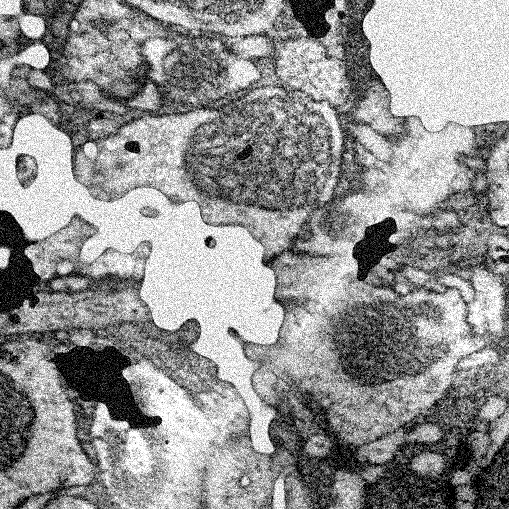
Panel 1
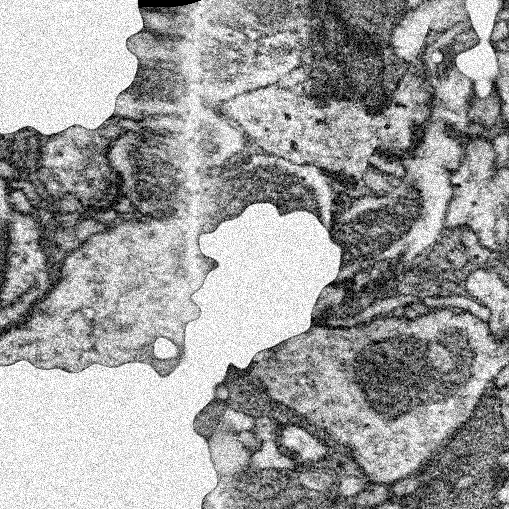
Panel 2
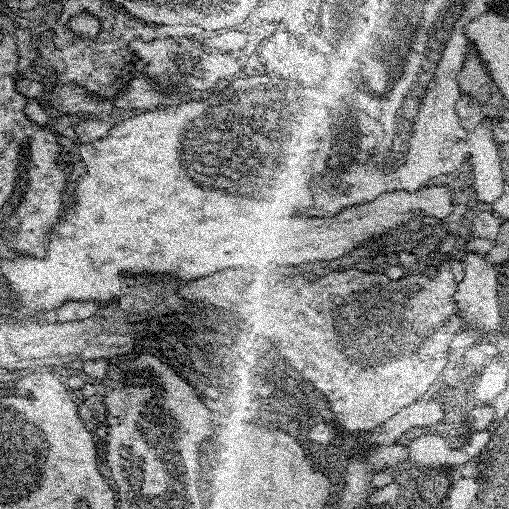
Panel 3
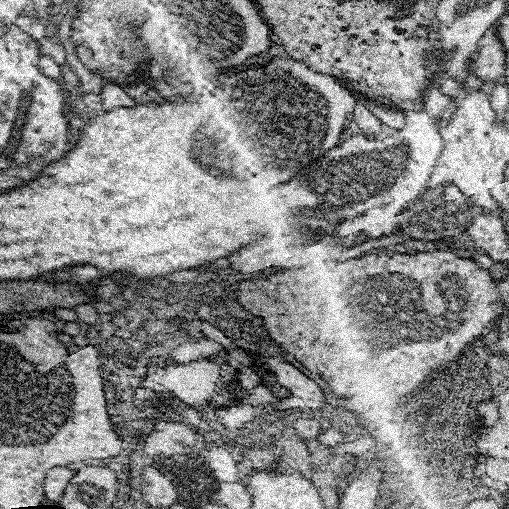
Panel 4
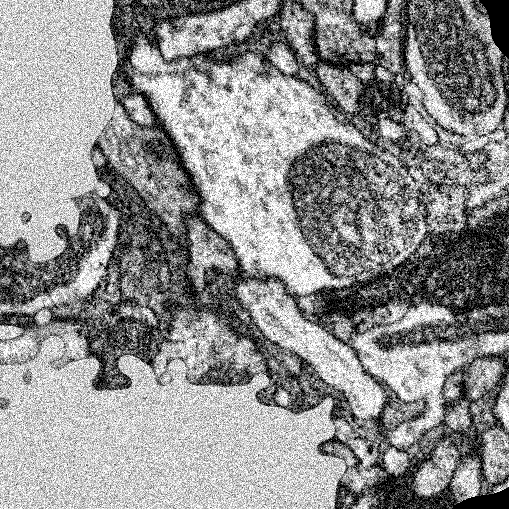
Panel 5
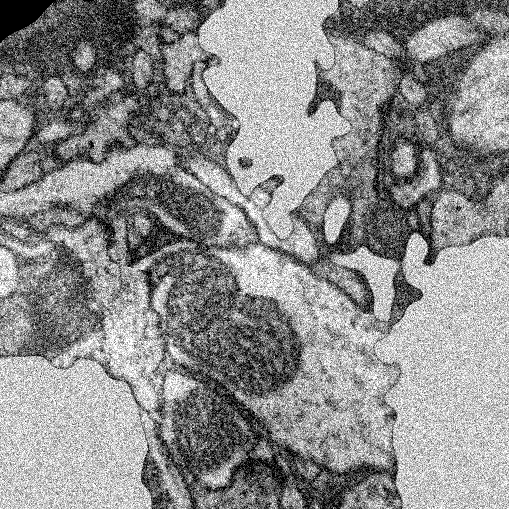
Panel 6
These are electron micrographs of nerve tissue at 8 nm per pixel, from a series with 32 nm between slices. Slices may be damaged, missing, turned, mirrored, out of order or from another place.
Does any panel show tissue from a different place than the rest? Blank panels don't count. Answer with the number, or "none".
none

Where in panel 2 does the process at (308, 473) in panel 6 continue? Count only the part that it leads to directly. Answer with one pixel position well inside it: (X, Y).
(87, 226)

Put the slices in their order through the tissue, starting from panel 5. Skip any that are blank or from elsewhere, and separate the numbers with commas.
5, 3, 1, 6, 2, 4

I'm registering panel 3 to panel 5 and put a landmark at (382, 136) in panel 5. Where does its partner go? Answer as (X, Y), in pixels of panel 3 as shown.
(208, 81)

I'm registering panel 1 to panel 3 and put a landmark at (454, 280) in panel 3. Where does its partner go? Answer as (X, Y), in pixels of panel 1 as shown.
(462, 301)

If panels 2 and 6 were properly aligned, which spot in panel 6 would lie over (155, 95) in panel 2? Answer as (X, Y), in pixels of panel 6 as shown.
(154, 481)

